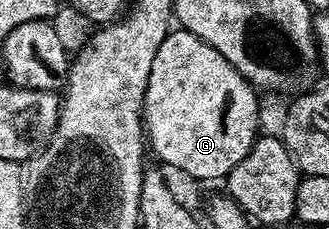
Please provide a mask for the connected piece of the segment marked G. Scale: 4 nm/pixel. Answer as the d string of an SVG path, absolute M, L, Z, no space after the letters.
M180 28L174 29L163 40L163 44L159 44L159 52L155 52L155 64L151 64L151 76L147 80L147 92L145 93L145 104L143 107L143 130L147 135L147 146L150 151L157 153L157 158L161 162L166 162L173 170L182 170L185 174L190 174L193 178L218 178L224 179L231 172L231 168L235 168L235 164L239 164L239 160L243 160L243 156L247 156L247 152L251 152L254 142L259 137L257 131L257 98L254 87L249 85L249 81L239 73L225 57L215 48L211 48L203 40L199 40L191 32Z

